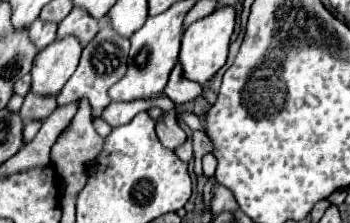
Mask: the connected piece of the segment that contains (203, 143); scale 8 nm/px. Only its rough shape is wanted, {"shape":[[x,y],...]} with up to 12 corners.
{"shape":[[200,130],[192,132],[191,140],[196,166],[203,156],[213,151],[208,136]]}

